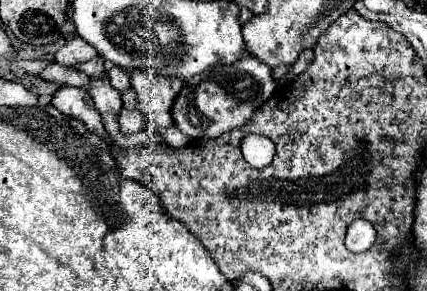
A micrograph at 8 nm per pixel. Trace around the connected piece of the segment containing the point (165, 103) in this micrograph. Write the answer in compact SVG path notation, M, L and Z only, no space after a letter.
M151 70L131 74L131 86L139 94L139 110L149 118L155 132L173 124L171 106L183 84L181 78L163 78L161 74L151 74Z

